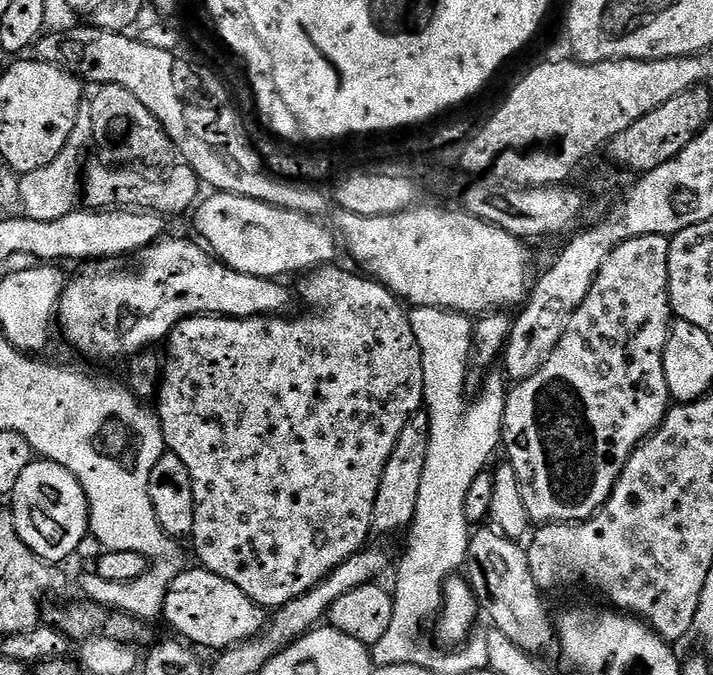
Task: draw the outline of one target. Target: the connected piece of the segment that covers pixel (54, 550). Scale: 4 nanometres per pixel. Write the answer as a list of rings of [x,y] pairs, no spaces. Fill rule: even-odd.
[[[43,458],[33,459],[30,466],[18,478],[10,497],[12,517],[18,530],[18,538],[39,560],[47,560],[49,565],[59,565],[60,560],[75,556],[82,538],[86,538],[88,527],[88,503],[86,494],[70,474],[60,464]]]

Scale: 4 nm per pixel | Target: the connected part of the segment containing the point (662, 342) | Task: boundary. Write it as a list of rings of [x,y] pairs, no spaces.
[[[639,236],[638,238],[630,238],[626,242],[622,242],[610,254],[610,258],[606,258],[606,262],[602,262],[602,268],[598,270],[594,286],[590,286],[590,292],[586,294],[586,298],[582,302],[580,309],[568,319],[568,325],[564,331],[564,337],[558,342],[556,348],[546,358],[540,369],[534,374],[530,374],[530,378],[513,383],[507,389],[507,396],[505,397],[505,416],[504,416],[504,435],[502,437],[503,451],[508,451],[506,456],[507,463],[514,466],[514,474],[518,474],[518,486],[522,486],[522,502],[526,502],[526,514],[529,521],[533,525],[543,526],[545,524],[576,524],[580,520],[588,520],[593,514],[598,511],[606,501],[610,498],[610,494],[614,490],[616,480],[622,474],[622,470],[626,466],[626,462],[630,458],[630,454],[634,454],[636,447],[643,442],[647,436],[657,432],[660,429],[660,423],[666,418],[668,409],[670,407],[670,397],[668,394],[668,387],[666,386],[666,374],[664,373],[664,347],[668,341],[668,329],[674,323],[672,314],[672,307],[670,306],[670,298],[668,297],[668,255],[670,254],[670,246],[668,245],[669,237],[667,236]]]

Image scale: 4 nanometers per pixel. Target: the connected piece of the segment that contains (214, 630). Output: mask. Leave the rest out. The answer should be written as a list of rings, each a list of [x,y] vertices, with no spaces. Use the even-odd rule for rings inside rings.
[[[199,566],[191,568],[174,578],[164,603],[163,623],[168,623],[176,631],[173,633],[177,637],[201,649],[223,650],[246,642],[263,630],[266,623],[265,609],[246,598],[246,594],[242,594],[234,582],[226,582],[226,578],[218,578],[218,574]]]

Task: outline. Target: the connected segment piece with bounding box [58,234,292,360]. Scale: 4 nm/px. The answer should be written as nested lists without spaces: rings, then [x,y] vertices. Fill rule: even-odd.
[[[171,234],[165,235],[163,238],[154,241],[147,248],[140,249],[135,253],[134,261],[136,265],[133,268],[123,268],[123,263],[117,262],[115,259],[109,258],[99,262],[88,262],[83,265],[84,268],[76,277],[69,279],[64,286],[64,292],[60,295],[60,307],[58,309],[58,328],[64,331],[64,336],[81,352],[84,356],[89,356],[92,360],[120,360],[123,356],[127,358],[135,357],[137,354],[143,353],[151,344],[167,341],[168,336],[174,330],[176,324],[181,324],[186,318],[191,316],[236,316],[240,320],[244,320],[247,316],[270,316],[273,314],[287,313],[287,308],[292,304],[292,296],[288,293],[287,283],[281,282],[276,278],[265,278],[263,276],[255,276],[254,274],[242,274],[233,268],[227,268],[221,260],[217,260],[207,247],[201,246],[195,239],[179,240]]]

